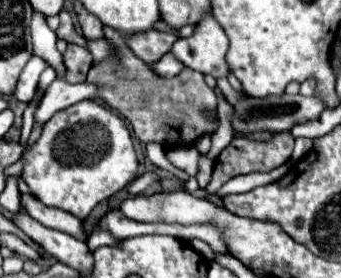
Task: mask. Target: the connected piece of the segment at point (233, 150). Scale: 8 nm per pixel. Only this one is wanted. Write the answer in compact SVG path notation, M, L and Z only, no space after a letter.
M279 133L273 135L269 141L255 141L255 139L239 139L235 137L217 157L215 161L215 169L213 169L213 177L211 183L207 187L209 193L215 193L221 185L225 185L229 179L237 177L237 175L247 175L247 173L269 173L271 169L283 165L289 161L293 151L293 135L291 133Z

